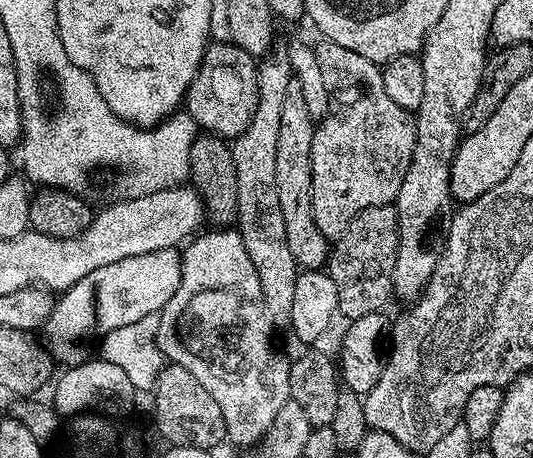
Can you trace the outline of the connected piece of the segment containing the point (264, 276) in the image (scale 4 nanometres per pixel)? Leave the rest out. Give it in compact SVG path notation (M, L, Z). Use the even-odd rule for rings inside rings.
M280 48L268 53L258 63L257 96L259 103L253 114L249 128L230 143L233 152L233 164L237 164L237 204L239 217L237 229L243 238L245 252L257 268L257 280L261 280L261 292L265 296L267 311L276 327L290 327L293 316L293 288L297 284L300 267L295 265L293 252L289 252L289 240L285 240L285 216L281 216L281 200L277 196L277 132L281 128L281 108L285 105L285 91L293 85L293 75L286 49Z

